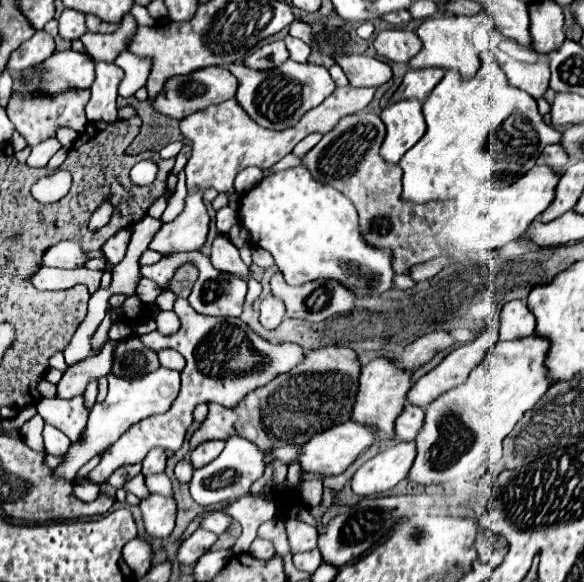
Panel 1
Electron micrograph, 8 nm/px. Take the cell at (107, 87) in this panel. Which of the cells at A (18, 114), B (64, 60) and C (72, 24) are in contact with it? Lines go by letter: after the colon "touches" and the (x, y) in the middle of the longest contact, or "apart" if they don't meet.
A: touches (85, 105)
B: touches (94, 74)
C: apart

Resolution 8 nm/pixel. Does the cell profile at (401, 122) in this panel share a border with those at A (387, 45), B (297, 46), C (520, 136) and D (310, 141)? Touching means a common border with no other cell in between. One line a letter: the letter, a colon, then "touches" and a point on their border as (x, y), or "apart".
A: apart
B: apart
C: touches (420, 137)
D: apart

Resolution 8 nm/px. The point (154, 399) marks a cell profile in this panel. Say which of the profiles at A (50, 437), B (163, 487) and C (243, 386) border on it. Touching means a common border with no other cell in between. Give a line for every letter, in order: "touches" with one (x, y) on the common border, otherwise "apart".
A: touches (67, 449)
B: apart
C: touches (147, 417)

